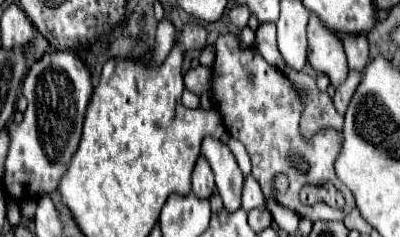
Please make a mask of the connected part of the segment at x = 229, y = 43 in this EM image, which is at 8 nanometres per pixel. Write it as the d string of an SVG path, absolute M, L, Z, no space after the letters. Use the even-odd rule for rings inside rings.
M221 35L215 45L215 61L213 61L213 77L211 77L211 99L215 103L215 109L221 113L223 125L229 129L229 135L239 139L251 159L251 175L261 185L261 191L275 201L279 201L283 207L295 211L297 215L305 215L311 221L331 221L339 219L343 221L345 213L349 213L355 207L353 195L343 187L343 183L337 179L333 161L339 153L339 131L325 129L319 133L319 139L305 143L299 133L299 119L301 119L301 99L297 95L297 89L293 83L279 73L275 67L271 67L257 49L239 49L239 43L235 35ZM323 135L327 135L323 139ZM287 151L301 151L307 153L309 159L309 173L301 175L295 169L287 167ZM277 175L287 175L289 187L285 193L273 193L271 181ZM325 181L333 183L345 197L343 209L333 209L325 203L317 203L313 207L303 205L299 201L299 191L303 185L323 185Z

